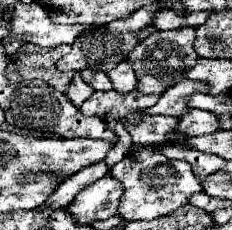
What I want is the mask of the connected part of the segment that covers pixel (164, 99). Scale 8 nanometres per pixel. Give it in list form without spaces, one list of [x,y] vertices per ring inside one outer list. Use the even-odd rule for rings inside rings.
[[[182,79],[180,83],[176,83],[174,87],[168,87],[166,93],[162,93],[160,101],[150,107],[150,111],[140,111],[136,115],[132,115],[132,119],[140,119],[142,115],[146,113],[152,113],[152,115],[174,115],[174,117],[180,117],[186,109],[188,109],[188,99],[194,91],[200,91],[200,93],[206,93],[206,83],[194,83],[194,81],[188,81],[188,79]]]

